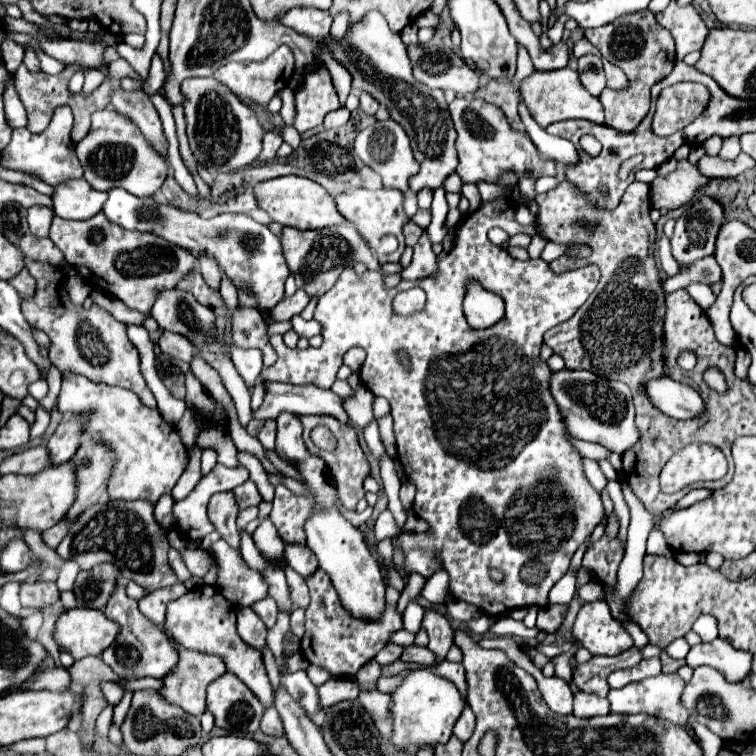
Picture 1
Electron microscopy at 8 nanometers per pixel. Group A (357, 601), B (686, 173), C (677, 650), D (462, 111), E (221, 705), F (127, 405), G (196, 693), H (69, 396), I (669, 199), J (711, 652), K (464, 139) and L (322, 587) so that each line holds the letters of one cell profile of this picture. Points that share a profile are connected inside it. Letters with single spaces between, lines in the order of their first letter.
A
B I
C
D K
E
F H
G
J
L

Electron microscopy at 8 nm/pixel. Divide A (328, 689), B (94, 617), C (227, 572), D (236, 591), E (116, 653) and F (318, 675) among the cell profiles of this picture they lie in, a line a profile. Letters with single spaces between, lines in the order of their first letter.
A
B
C D
E
F

